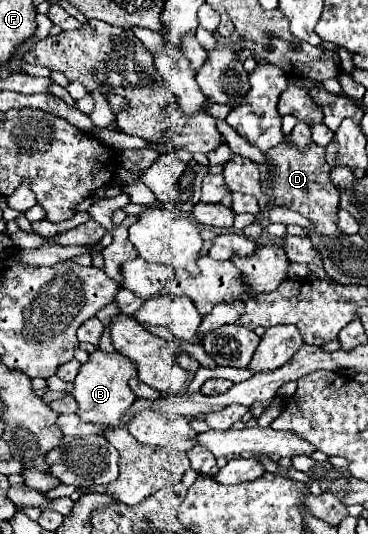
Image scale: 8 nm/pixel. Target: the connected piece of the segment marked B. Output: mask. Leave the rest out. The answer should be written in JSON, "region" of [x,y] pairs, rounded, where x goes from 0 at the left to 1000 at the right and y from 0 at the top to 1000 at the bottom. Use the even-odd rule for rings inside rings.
{"region":[[[261,652],[239,678],[217,685],[212,704],[201,712],[201,730],[196,742],[212,753],[212,779],[228,790],[250,790],[250,794],[277,794],[293,801],[321,801],[326,798],[326,783],[337,775],[342,764],[359,760],[359,753],[370,749],[364,734],[348,723],[348,712],[370,704],[370,682],[321,663],[321,659],[277,659],[272,652]]]}

